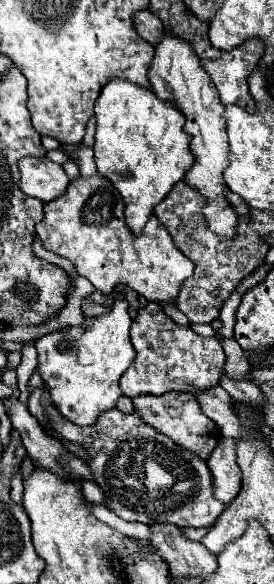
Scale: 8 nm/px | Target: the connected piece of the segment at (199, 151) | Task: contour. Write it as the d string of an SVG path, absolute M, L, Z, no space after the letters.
M163 32L161 40L155 44L155 56L149 66L149 82L153 92L161 100L169 100L177 104L177 108L185 114L185 132L191 134L191 152L195 154L195 164L185 174L185 182L197 188L209 202L205 206L205 218L209 222L209 228L217 232L223 238L233 238L237 214L227 208L227 200L223 196L225 182L223 182L223 170L227 168L227 136L225 136L225 118L223 118L223 104L219 100L219 92L207 74L207 70L201 66L201 60L197 58L195 50L189 48L189 44L173 34Z

